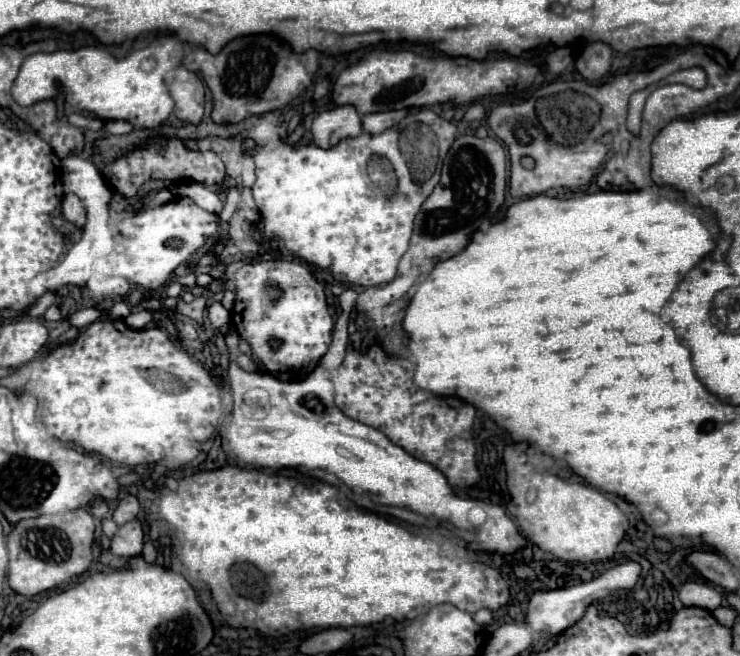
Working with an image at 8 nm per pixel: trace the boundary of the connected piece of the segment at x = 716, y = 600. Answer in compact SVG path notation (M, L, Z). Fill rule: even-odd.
M694 581L684 583L678 595L686 607L702 607L714 611L722 603L722 593L712 583L694 583Z

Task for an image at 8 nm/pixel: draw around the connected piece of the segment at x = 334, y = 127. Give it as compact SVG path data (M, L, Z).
M352 105L324 111L312 123L312 139L320 149L330 149L338 145L338 141L358 137L360 133L360 115Z

